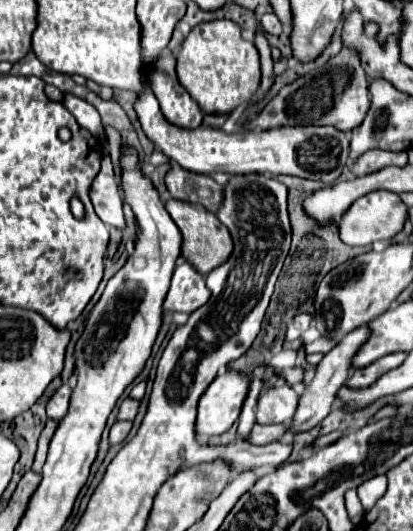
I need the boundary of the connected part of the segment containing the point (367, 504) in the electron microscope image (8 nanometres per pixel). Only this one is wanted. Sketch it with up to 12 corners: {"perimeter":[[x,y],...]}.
{"perimeter":[[373,476],[357,488],[363,510],[373,508],[387,490],[387,478]]}

